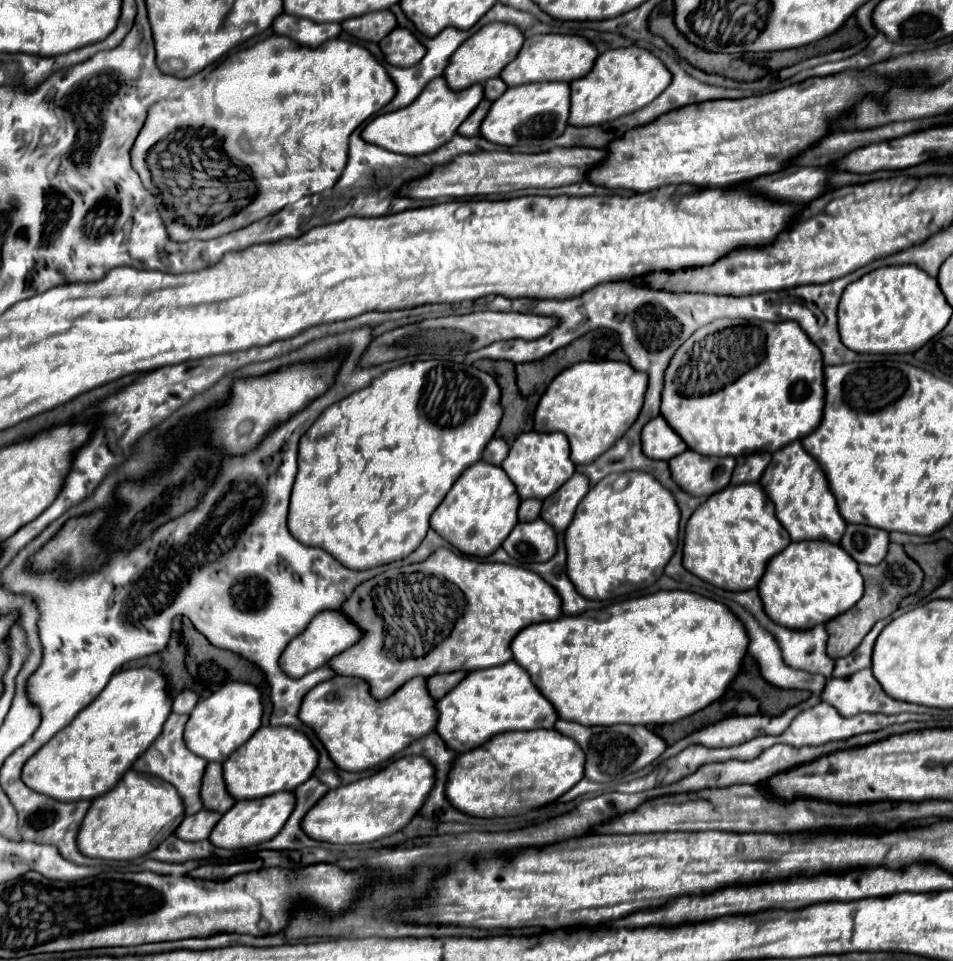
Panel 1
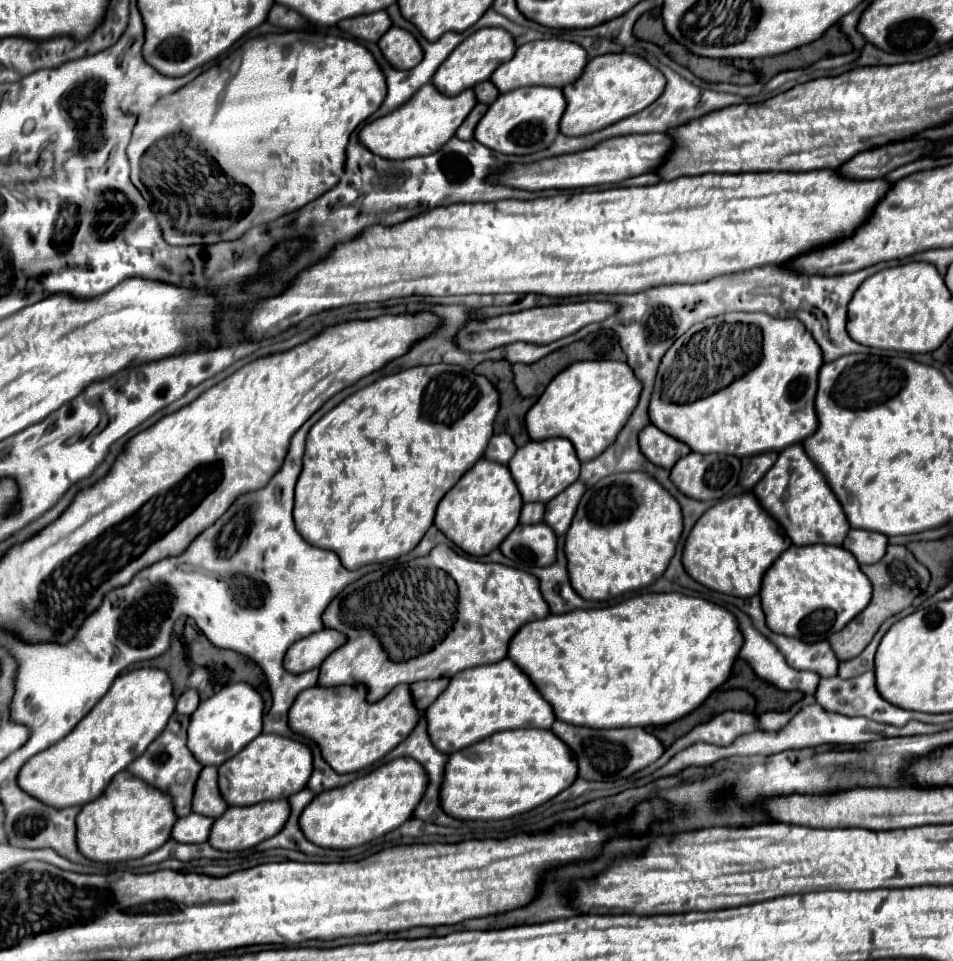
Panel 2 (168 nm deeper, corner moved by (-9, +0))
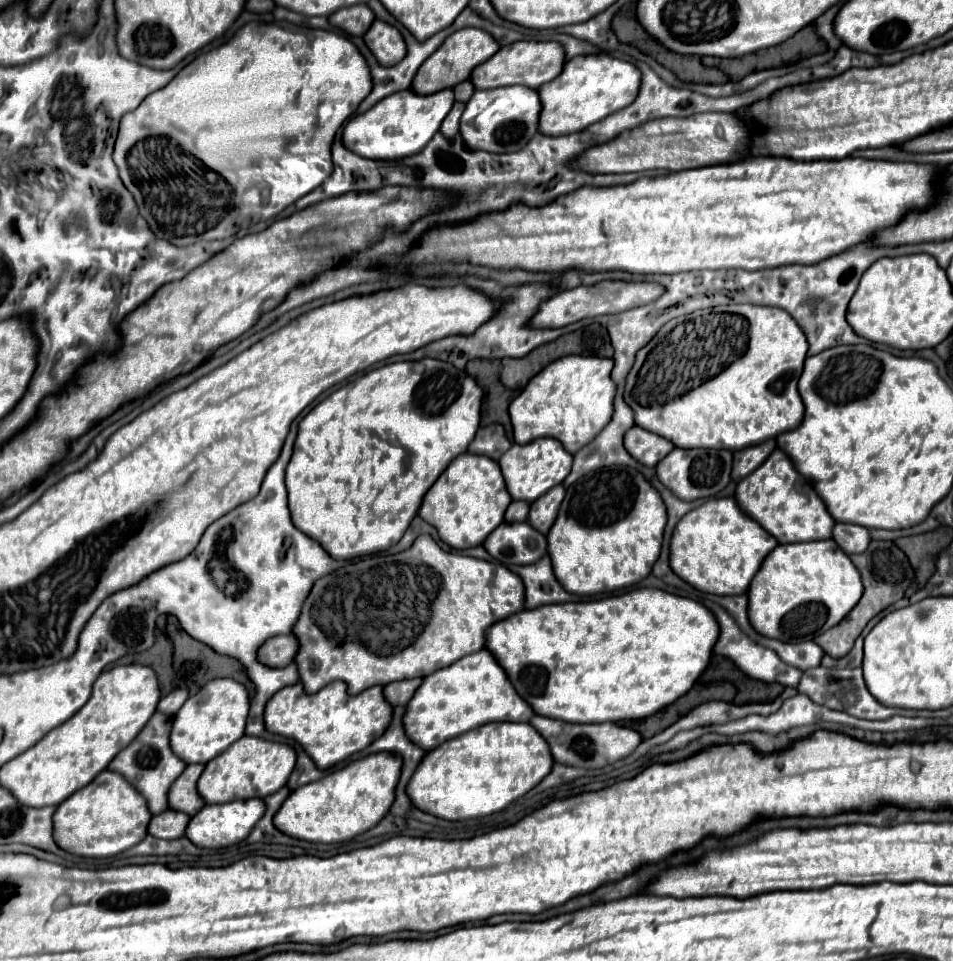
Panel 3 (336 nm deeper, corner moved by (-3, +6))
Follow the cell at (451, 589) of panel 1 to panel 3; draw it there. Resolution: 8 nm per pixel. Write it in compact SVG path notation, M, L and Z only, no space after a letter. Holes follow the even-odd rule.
M419 535L411 549L397 555L373 555L321 577L311 589L293 629L301 649L295 657L307 693L317 693L333 681L345 681L349 695L371 685L427 677L457 659L485 649L485 633L497 621L525 609L523 581L501 563L443 551L431 535Z

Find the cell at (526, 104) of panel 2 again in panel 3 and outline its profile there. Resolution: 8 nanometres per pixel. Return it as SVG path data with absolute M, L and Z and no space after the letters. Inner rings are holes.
M525 85L475 91L461 117L461 137L471 149L489 153L513 153L523 149L539 133L541 99L537 89Z

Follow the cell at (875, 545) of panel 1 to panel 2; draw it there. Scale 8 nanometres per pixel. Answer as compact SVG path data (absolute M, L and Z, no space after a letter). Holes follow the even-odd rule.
M851 529L843 547L855 555L855 559L861 565L867 563L877 563L885 555L887 547L887 537L881 533L873 531L863 531L863 529Z

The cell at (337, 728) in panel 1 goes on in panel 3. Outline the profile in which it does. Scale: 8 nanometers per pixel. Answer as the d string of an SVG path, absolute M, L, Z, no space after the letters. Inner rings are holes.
M335 681L313 695L307 695L303 691L303 685L297 683L275 693L275 697L271 697L265 707L267 731L295 739L319 769L329 769L345 761L349 755L367 749L375 739L383 735L387 723L391 723L391 717L393 707L383 697L381 685L365 689L363 693L351 697L343 681Z

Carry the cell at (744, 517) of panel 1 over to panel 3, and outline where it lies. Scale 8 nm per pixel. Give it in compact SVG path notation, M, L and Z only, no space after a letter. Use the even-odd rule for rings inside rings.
M733 497L709 499L687 513L675 527L671 537L671 569L703 593L739 595L747 593L753 575L775 547L777 539L747 517Z

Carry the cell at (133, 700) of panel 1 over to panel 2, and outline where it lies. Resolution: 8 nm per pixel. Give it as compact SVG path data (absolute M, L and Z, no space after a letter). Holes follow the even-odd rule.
M135 669L119 675L105 697L61 741L31 757L17 775L17 785L37 801L65 809L97 799L109 781L157 739L175 711L173 685L161 669Z

